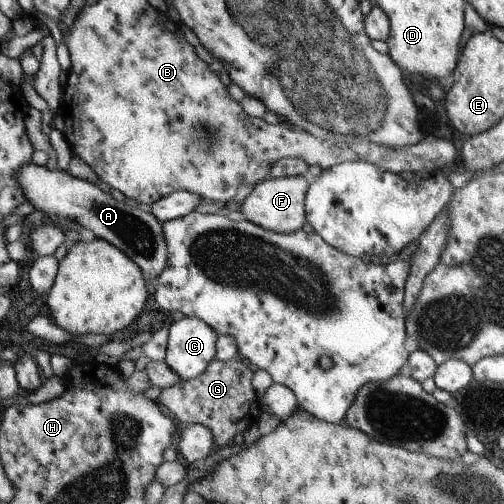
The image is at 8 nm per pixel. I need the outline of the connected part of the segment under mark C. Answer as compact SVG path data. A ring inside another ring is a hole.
M184 317L169 328L165 363L182 381L200 376L217 355L218 334L204 320Z

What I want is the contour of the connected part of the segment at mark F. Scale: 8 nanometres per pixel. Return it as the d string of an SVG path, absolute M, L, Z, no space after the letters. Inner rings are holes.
M308 175L265 179L257 183L255 189L238 207L246 220L270 232L293 233L300 231L306 222L305 200L311 178Z

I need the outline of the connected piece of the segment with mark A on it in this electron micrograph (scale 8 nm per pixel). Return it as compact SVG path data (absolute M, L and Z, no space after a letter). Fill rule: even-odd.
M24 164L18 170L16 180L26 194L26 202L34 206L35 211L43 213L47 221L51 216L78 222L80 226L92 230L97 238L102 238L122 250L130 260L140 266L142 272L152 274L155 281L166 268L168 249L162 234L162 223L152 214L129 206L117 194L108 194L95 184L74 177L68 171L49 170L46 166Z

